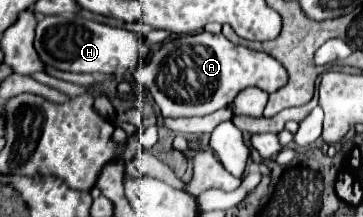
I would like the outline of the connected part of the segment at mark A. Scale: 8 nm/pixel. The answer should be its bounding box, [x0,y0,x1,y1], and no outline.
[134,31,288,117]

